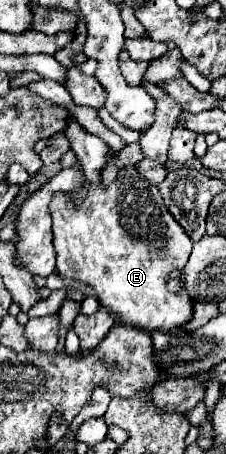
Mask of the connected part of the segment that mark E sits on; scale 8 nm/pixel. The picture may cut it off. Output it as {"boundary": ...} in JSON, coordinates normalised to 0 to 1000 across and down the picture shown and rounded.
{"boundary":[[[301,269],[283,295],[319,313],[319,335],[398,405],[363,449],[327,449],[274,423],[248,423],[221,445],[265,608],[407,630],[442,670],[478,674],[558,718],[655,731],[814,718],[850,700],[850,665],[814,648],[761,648],[735,634],[735,617],[779,612],[832,577],[850,529],[717,449],[699,410],[593,383],[593,361],[540,366],[513,396],[460,410],[451,379],[522,335],[345,269]]]}

